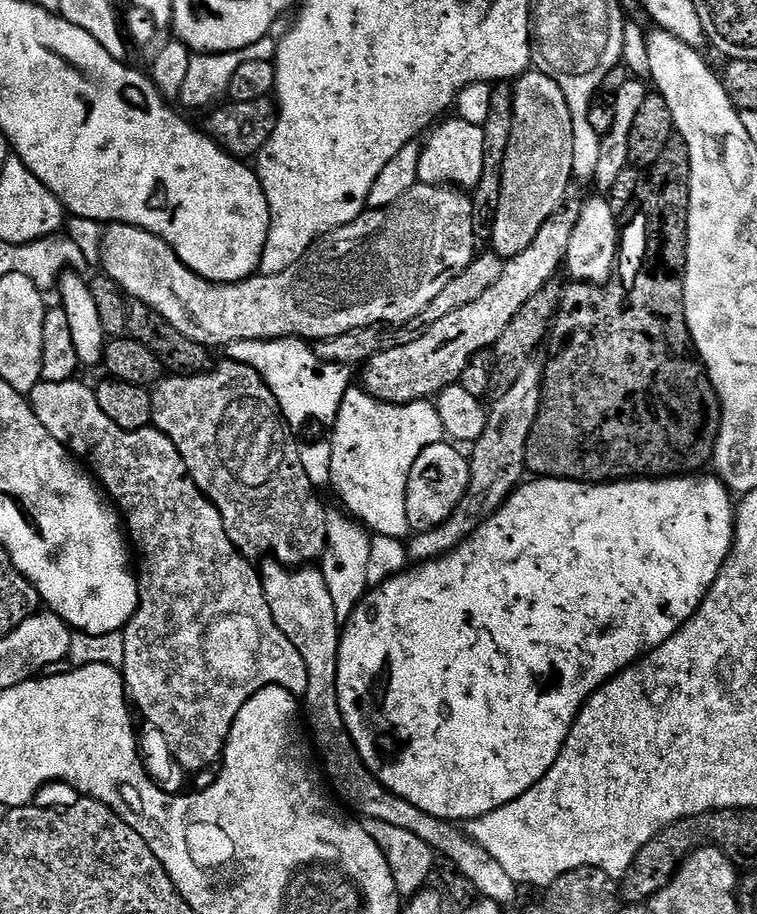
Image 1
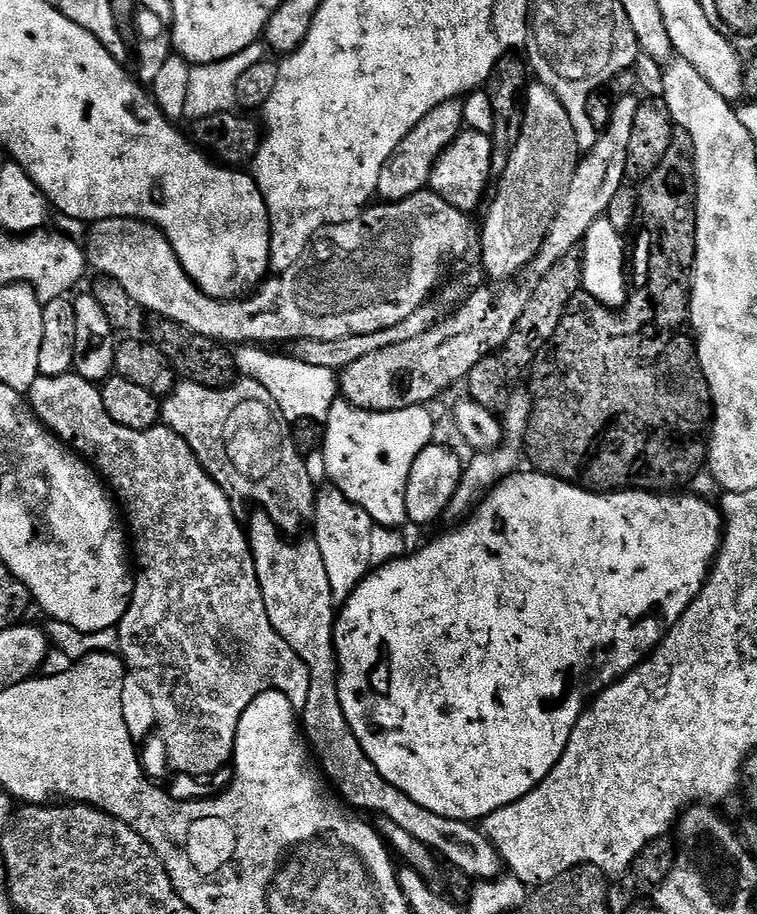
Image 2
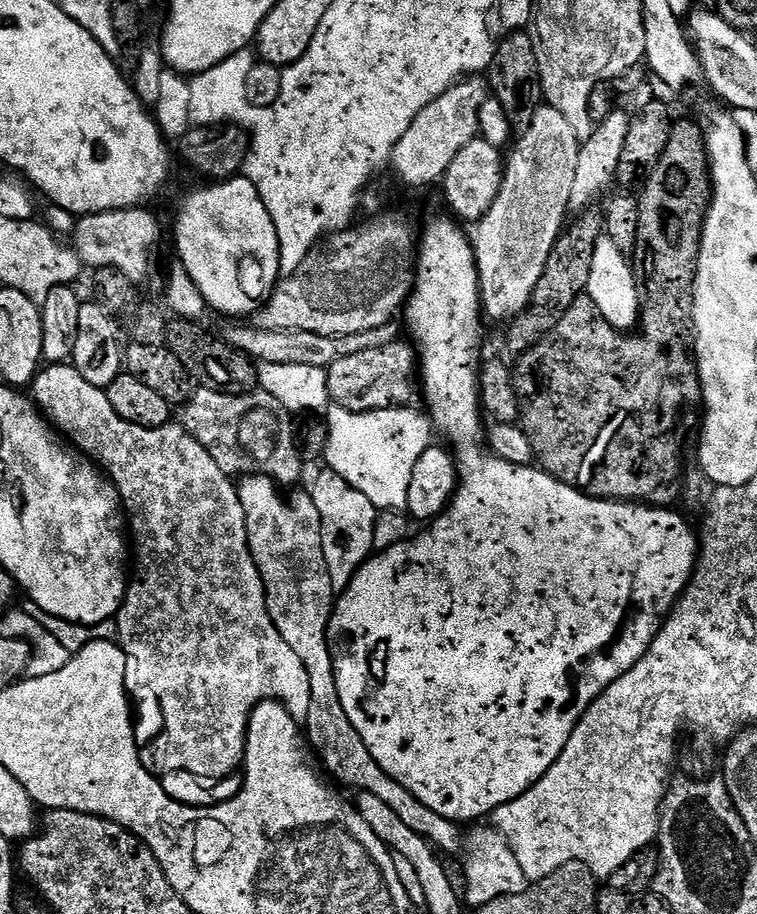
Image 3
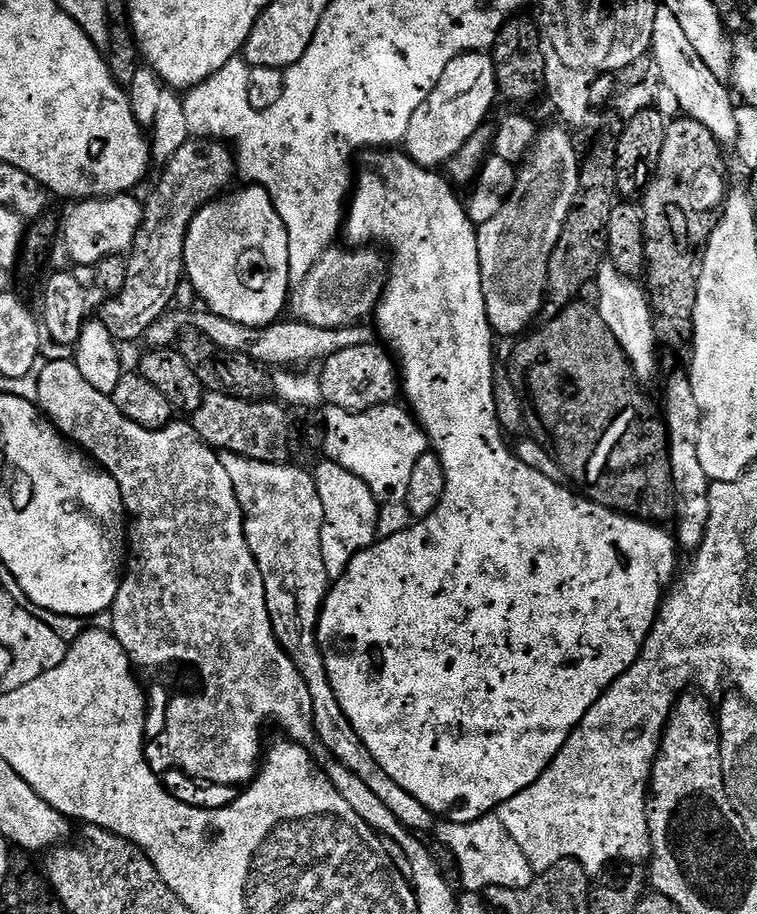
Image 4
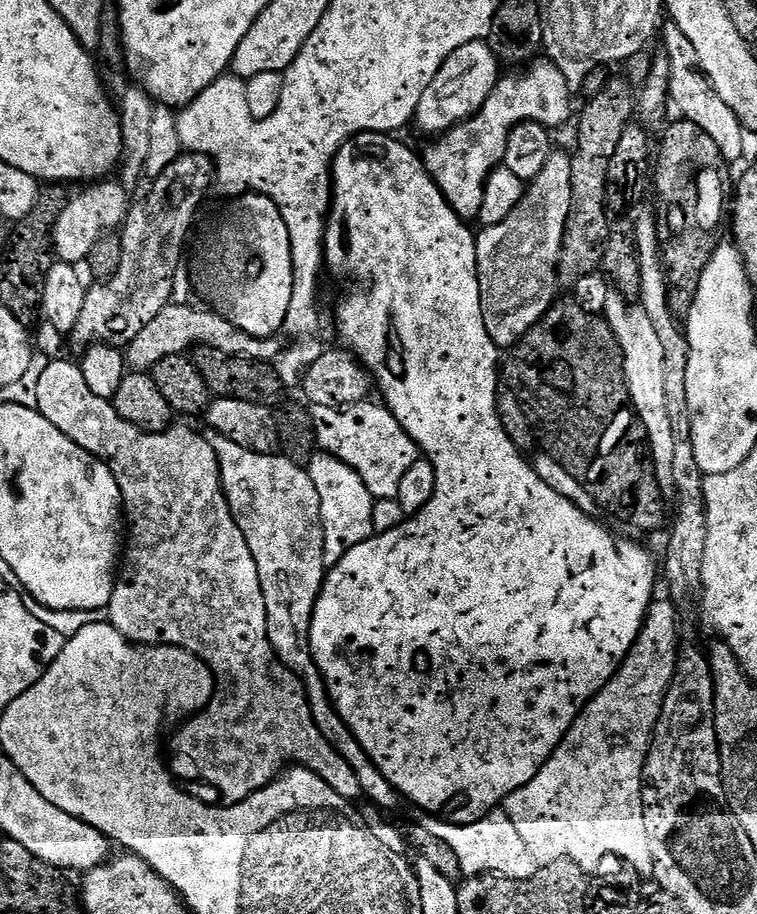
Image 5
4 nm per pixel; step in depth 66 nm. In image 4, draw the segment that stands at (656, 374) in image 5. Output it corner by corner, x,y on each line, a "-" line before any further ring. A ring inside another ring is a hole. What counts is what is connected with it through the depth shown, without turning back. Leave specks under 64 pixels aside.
601,263
596,272
594,287
596,286
597,300
594,307
599,312
602,322
614,334
618,346
624,352
624,357
632,364
632,373
637,380
647,382
656,372
656,344
658,337
654,327
654,313
645,289
640,288
635,279
624,277
612,265

